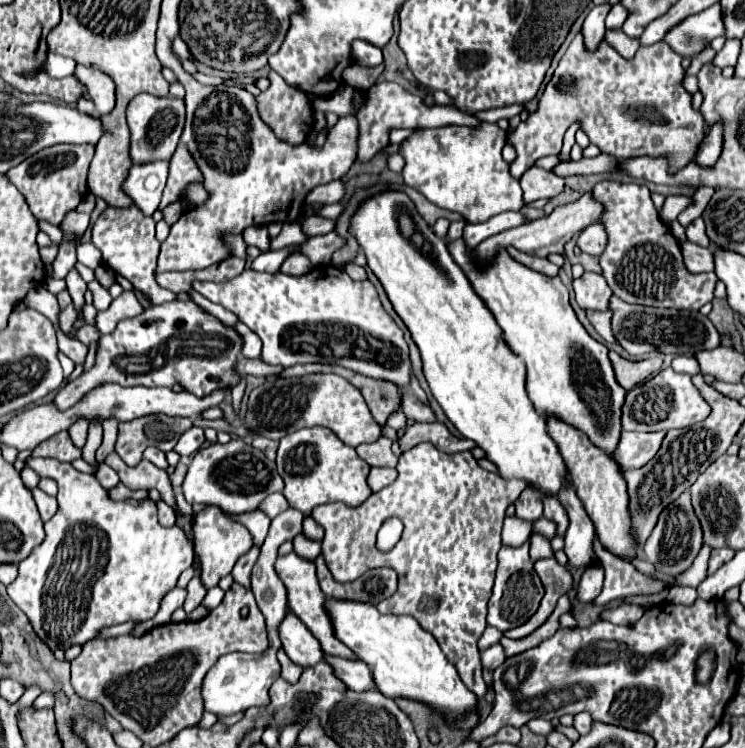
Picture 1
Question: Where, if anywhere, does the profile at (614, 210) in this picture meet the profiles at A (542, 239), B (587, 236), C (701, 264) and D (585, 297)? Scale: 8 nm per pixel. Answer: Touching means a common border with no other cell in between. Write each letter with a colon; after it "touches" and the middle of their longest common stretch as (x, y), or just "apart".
A: touches (601, 203)
B: touches (606, 236)
C: touches (687, 267)
D: touches (607, 283)

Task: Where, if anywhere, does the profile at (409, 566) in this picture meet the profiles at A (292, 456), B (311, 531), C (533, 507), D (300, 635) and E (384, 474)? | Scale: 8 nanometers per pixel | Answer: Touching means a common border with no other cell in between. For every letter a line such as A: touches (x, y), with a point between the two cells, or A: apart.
A: touches (340, 502)
B: touches (319, 525)
C: touches (519, 495)
D: apart
E: touches (390, 483)

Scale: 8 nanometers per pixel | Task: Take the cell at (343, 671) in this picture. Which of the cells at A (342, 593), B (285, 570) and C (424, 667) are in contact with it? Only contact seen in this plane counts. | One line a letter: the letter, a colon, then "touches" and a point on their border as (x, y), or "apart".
A: apart
B: touches (340, 657)
C: touches (370, 671)

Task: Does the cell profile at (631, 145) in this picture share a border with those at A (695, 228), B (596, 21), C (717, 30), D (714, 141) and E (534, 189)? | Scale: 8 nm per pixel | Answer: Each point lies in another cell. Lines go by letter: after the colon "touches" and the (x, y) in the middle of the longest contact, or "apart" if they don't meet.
A: apart
B: touches (585, 44)
C: touches (672, 48)
D: touches (699, 146)
E: touches (525, 171)

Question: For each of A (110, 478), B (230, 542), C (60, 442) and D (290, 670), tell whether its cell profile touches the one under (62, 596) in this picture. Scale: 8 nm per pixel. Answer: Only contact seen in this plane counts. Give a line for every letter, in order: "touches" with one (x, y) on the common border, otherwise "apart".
A: touches (100, 483)
B: touches (193, 550)
C: touches (51, 457)
D: apart

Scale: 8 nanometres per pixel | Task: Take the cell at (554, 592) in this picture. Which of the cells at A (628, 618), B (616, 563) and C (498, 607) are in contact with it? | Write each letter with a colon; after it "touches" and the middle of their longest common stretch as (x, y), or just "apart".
A: apart
B: apart
C: touches (539, 602)

